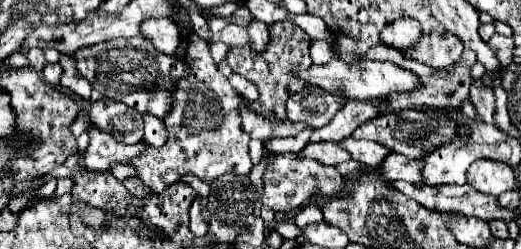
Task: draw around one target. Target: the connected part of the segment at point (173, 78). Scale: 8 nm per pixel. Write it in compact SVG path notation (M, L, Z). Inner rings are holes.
M146 37L118 39L110 43L106 41L102 45L92 45L90 49L74 53L74 59L76 69L82 73L82 77L90 81L92 89L100 91L104 97L122 101L138 109L140 113L150 113L158 119L164 119L170 111L176 83L190 75L190 65L186 65L186 59L176 59L160 53Z

